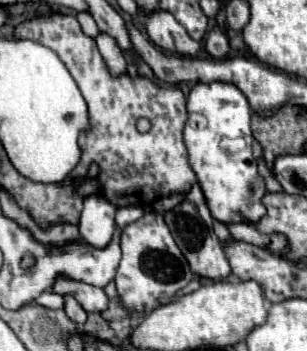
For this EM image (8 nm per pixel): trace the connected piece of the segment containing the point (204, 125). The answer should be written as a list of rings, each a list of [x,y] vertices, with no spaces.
[[[212,81],[196,83],[186,105],[188,121],[184,127],[184,143],[188,163],[198,177],[210,215],[220,223],[258,223],[258,219],[266,215],[262,199],[268,191],[252,155],[252,109],[248,99],[234,83]]]

